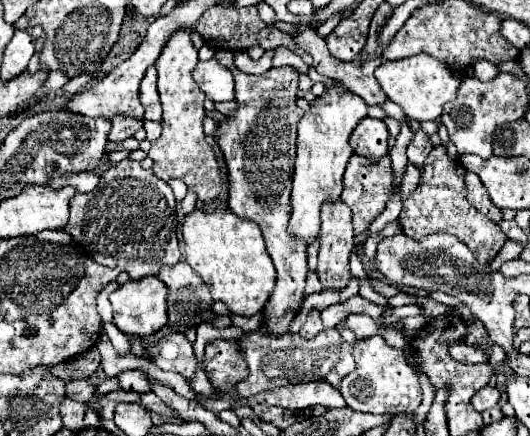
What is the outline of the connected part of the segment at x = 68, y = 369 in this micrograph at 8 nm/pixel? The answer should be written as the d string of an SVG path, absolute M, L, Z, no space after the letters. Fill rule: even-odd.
M92 347L90 351L74 357L74 359L70 359L70 361L52 365L48 369L58 379L68 381L68 379L84 379L84 377L94 375L94 371L98 369L98 365L100 365L100 353L98 353L96 347Z

